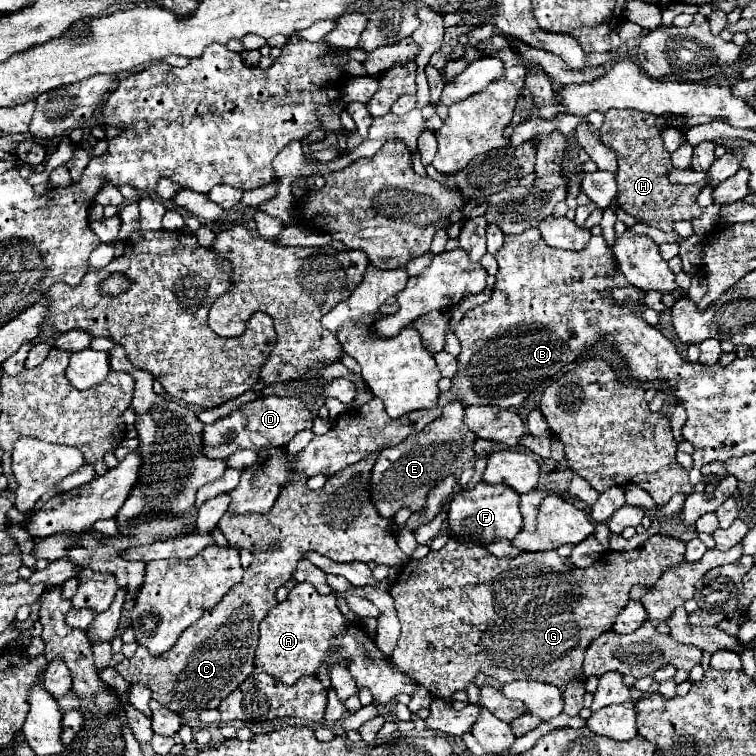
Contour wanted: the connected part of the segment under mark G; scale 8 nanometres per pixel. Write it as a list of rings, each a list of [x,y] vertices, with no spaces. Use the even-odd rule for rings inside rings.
[[[653,535],[635,551],[607,551],[603,561],[595,561],[587,569],[577,569],[567,557],[559,557],[555,551],[525,551],[515,559],[497,559],[482,545],[465,545],[450,539],[443,549],[403,565],[397,581],[389,589],[401,621],[401,635],[391,659],[435,699],[447,703],[455,691],[465,691],[479,673],[491,675],[499,683],[535,679],[565,689],[571,681],[581,679],[585,649],[597,635],[613,629],[617,615],[629,601],[631,587],[653,585],[669,567],[683,563],[683,555],[683,541]]]

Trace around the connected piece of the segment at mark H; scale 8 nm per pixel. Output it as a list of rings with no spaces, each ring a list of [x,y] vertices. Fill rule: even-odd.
[[[611,109],[605,113],[601,125],[601,141],[607,147],[613,147],[619,159],[617,179],[617,201],[625,213],[635,217],[639,223],[657,225],[661,231],[673,231],[673,223],[681,219],[697,219],[703,215],[703,209],[697,205],[699,187],[695,185],[677,185],[671,183],[667,173],[673,169],[671,155],[663,147],[661,131],[671,127],[671,121],[679,119],[677,115],[649,115],[635,109]]]

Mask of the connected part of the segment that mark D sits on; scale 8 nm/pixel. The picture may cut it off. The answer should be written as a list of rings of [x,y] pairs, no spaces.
[[[263,397],[251,401],[231,415],[205,425],[205,455],[211,459],[227,459],[237,449],[251,449],[259,451],[265,445],[287,445],[293,435],[301,429],[311,429],[313,415],[301,399],[295,397]]]

